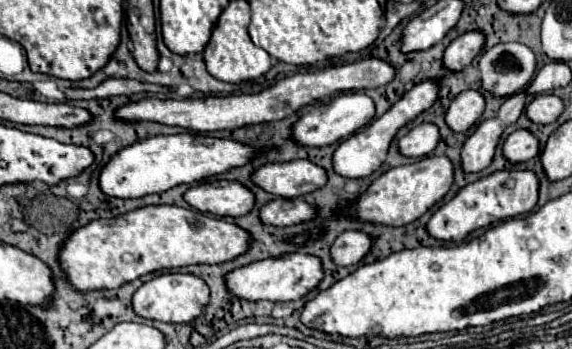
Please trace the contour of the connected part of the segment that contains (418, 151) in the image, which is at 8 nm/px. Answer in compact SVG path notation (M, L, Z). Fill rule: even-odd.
M419 123L407 135L403 135L397 145L405 157L425 157L439 143L439 129L433 123Z

